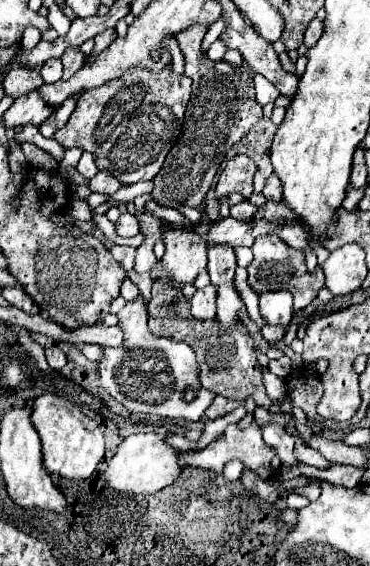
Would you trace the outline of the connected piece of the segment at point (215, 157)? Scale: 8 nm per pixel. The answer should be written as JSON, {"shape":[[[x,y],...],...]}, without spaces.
{"shape":[[[195,23],[173,35],[185,57],[185,75],[193,79],[193,97],[187,103],[179,141],[173,145],[159,175],[153,179],[153,201],[163,207],[181,209],[187,205],[199,209],[227,149],[233,147],[233,143],[239,143],[263,117],[261,105],[255,99],[251,73],[243,65],[233,67],[227,61],[211,61],[203,53],[201,41],[207,29],[205,23]]]}

